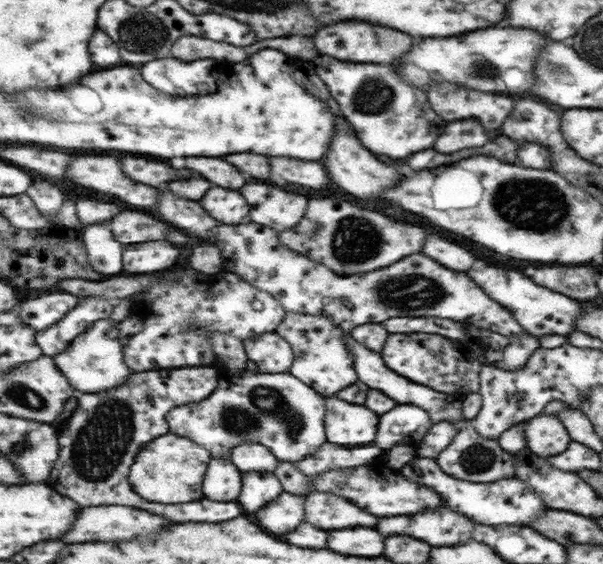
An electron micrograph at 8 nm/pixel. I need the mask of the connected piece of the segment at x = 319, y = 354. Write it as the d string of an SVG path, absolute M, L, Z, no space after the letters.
M287 310L277 333L285 338L294 352L294 372L302 382L309 384L326 397L335 395L358 380L354 368L356 359L348 345L348 332L335 324L330 317L302 314Z

